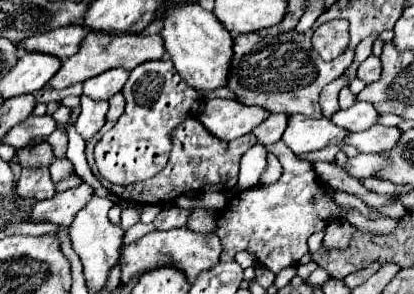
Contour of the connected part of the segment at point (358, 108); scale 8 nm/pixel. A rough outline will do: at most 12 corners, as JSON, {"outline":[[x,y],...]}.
{"outline":[[355,102],[331,118],[349,132],[363,132],[379,120],[369,102]]}

